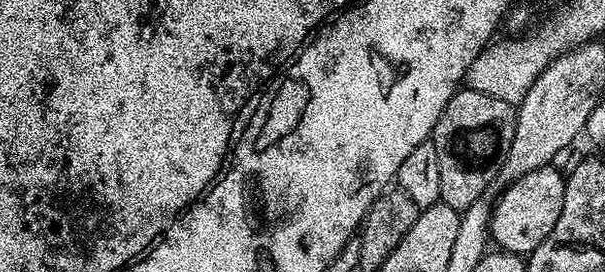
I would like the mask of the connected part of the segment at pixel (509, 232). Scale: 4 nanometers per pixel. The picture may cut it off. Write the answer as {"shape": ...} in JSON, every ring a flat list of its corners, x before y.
{"shape":[[555,167,529,171,498,194,491,210,490,240,504,253,530,255,553,231,565,203,565,177]]}

